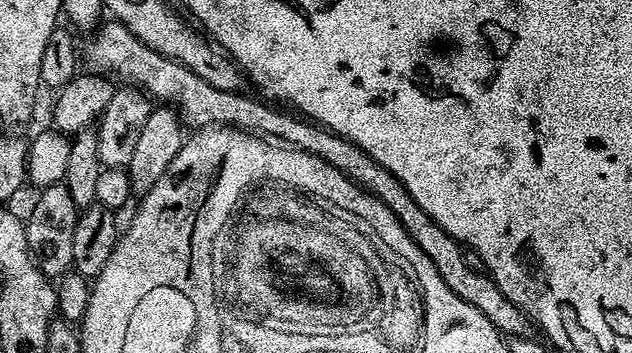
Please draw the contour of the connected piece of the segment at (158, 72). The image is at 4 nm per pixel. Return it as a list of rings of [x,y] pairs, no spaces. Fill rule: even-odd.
[[[104,21],[95,28],[95,35],[96,40],[88,47],[88,63],[92,66],[89,68],[93,72],[107,73],[112,77],[121,75],[124,78],[121,80],[125,84],[139,87],[145,95],[161,104],[171,105],[180,116],[180,122],[185,128],[199,129],[217,125],[239,127],[242,131],[251,131],[253,135],[271,137],[287,146],[297,147],[302,153],[322,157],[325,163],[334,165],[335,171],[339,171],[343,178],[354,181],[362,190],[369,191],[374,198],[382,201],[385,207],[398,217],[402,229],[406,229],[406,233],[410,235],[414,243],[419,245],[422,253],[426,253],[430,267],[436,271],[438,277],[442,277],[444,286],[454,289],[454,293],[458,293],[462,301],[474,305],[474,309],[478,309],[482,317],[491,321],[501,335],[524,337],[529,334],[530,320],[524,311],[518,309],[518,305],[514,305],[514,301],[510,301],[506,293],[502,293],[502,289],[498,289],[491,275],[480,269],[475,271],[464,260],[465,248],[457,243],[454,237],[450,237],[450,233],[446,233],[446,229],[442,229],[442,225],[438,225],[438,221],[434,221],[430,213],[423,211],[414,201],[414,197],[406,193],[406,187],[402,185],[402,181],[398,181],[398,177],[394,177],[390,169],[382,169],[382,165],[378,165],[378,161],[374,161],[374,157],[370,157],[366,149],[358,149],[354,141],[343,139],[342,136],[334,134],[326,127],[321,127],[302,117],[295,117],[290,113],[286,115],[282,111],[266,107],[240,91],[214,89],[210,81],[202,81],[202,77],[186,69],[186,65],[138,41],[138,37],[134,37],[134,33],[126,29],[126,25],[115,21]]]

